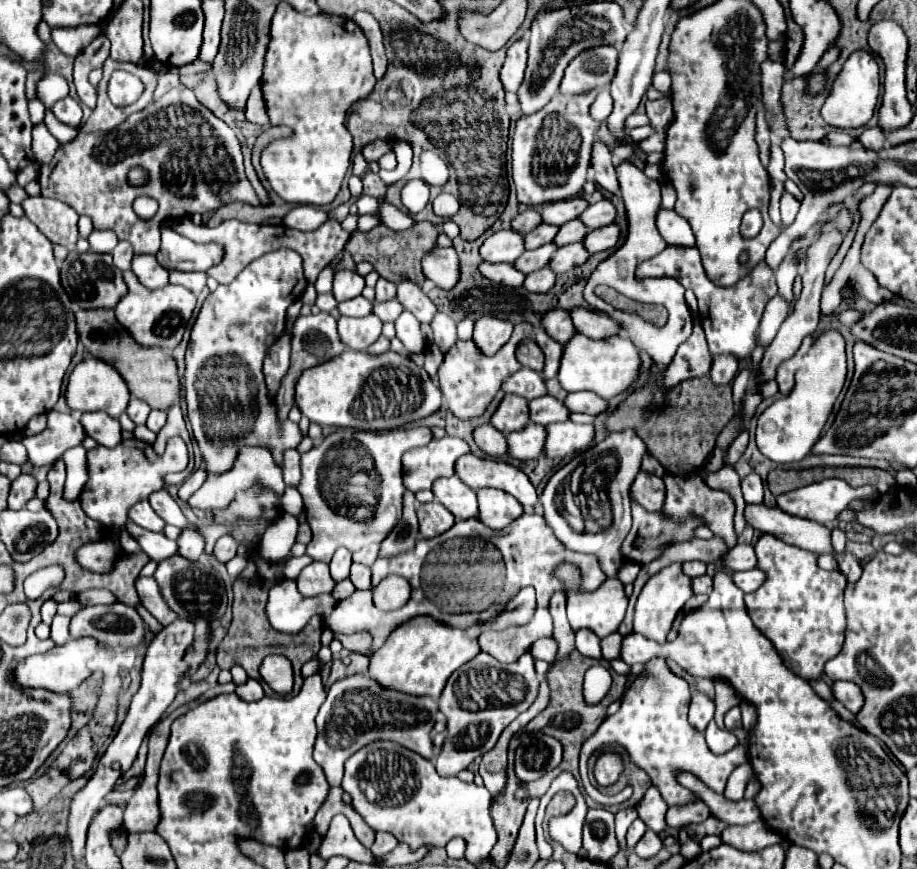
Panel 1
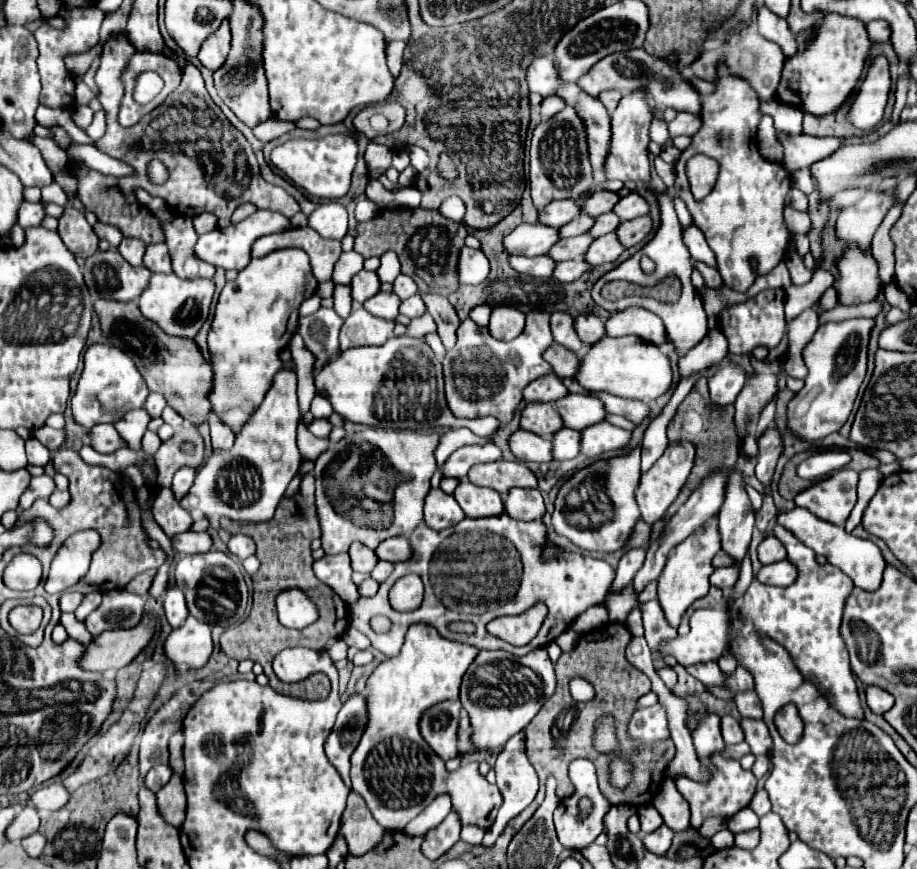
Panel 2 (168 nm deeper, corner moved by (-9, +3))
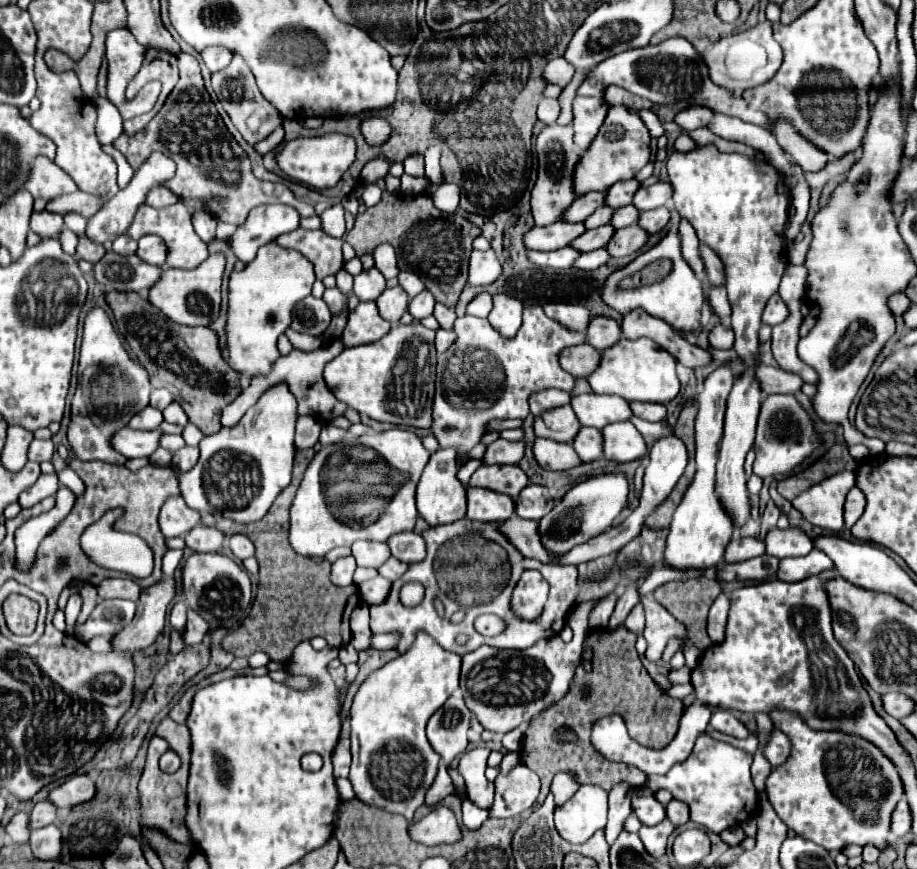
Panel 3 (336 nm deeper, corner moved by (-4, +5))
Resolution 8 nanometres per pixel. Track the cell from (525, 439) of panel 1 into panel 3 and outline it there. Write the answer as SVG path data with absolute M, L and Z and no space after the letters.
M597 428L579 430L573 448L585 462L593 462L603 458L603 432Z

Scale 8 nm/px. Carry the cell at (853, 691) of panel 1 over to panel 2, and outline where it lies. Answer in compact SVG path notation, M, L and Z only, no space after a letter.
M866 686L864 694L866 694L866 704L874 714L882 714L890 708L890 704L894 704L894 698L878 686Z

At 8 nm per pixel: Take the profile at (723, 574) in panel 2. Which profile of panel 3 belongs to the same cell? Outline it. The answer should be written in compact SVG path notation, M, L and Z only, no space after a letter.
M763 554L763 556L751 558L745 562L737 562L737 564L719 562L717 576L721 580L767 580L775 576L777 568L779 568L779 558Z

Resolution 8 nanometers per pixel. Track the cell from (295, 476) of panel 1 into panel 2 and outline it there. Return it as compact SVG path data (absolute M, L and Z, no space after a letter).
M320 308L318 312L300 318L300 336L306 350L312 352L312 356L316 358L314 372L320 372L322 366L338 356L338 334L342 324L344 320L332 308Z

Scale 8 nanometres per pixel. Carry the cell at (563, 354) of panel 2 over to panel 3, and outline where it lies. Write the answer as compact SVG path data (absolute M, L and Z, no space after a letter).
M579 344L579 346L565 348L561 352L559 362L563 370L573 374L575 378L587 378L601 364L601 352L589 344Z

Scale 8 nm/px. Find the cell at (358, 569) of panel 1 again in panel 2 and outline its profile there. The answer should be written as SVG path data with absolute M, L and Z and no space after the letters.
M378 562L376 568L370 572L370 576L372 576L376 582L382 582L382 580L386 580L386 578L390 576L392 568L394 568L392 562Z

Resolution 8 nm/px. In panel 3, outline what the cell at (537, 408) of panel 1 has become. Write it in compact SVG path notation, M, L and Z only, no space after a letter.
M579 394L571 398L571 406L581 426L593 426L593 428L605 428L607 424L629 420L633 416L629 402L621 396Z

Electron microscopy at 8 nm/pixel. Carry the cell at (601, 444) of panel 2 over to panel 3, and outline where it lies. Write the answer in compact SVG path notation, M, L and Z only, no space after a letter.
M617 422L603 428L605 458L613 462L633 462L647 456L647 444L631 422Z

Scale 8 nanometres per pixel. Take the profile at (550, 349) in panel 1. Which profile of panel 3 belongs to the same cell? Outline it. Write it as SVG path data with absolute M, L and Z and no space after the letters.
M549 302L543 306L545 314L551 318L557 318L563 326L569 326L569 330L581 330L585 332L591 320L591 312L581 304L565 304L565 302Z

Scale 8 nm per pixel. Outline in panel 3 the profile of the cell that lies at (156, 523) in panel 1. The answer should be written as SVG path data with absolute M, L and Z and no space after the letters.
M167 498L159 514L161 532L167 538L185 536L191 528L199 524L199 520L201 520L201 514L197 510L191 510L183 498Z

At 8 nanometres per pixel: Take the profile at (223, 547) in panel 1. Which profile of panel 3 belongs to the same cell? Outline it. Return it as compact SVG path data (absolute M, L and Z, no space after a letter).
M235 534L229 538L229 548L231 552L239 558L239 560L245 560L245 558L251 558L255 554L255 548L253 548L253 542L243 536L243 534Z

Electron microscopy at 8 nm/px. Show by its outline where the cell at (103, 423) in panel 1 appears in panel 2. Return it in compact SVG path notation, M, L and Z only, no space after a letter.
M130 410L122 420L114 424L114 428L118 430L120 438L128 444L130 450L140 450L140 440L142 440L142 434L146 432L148 422L150 422L150 416L146 414L146 410Z

